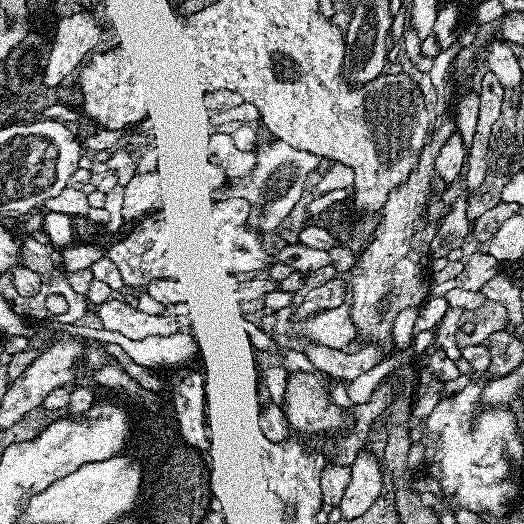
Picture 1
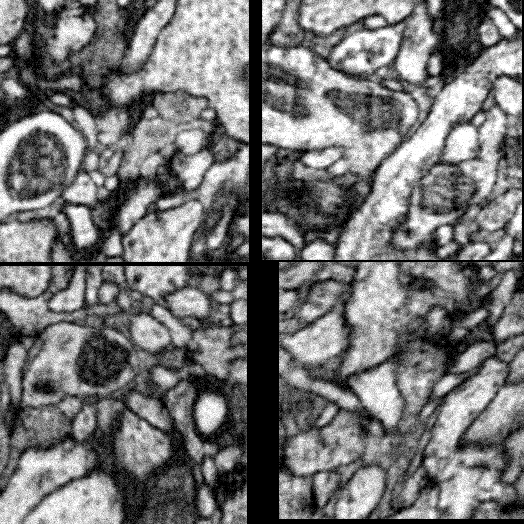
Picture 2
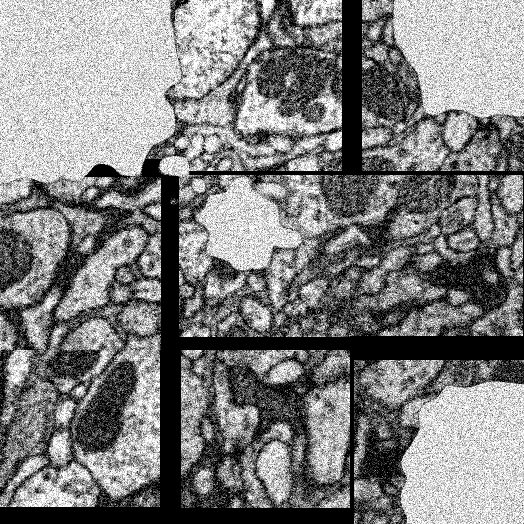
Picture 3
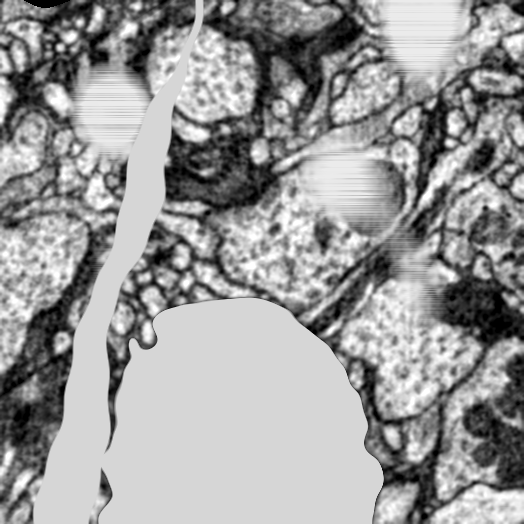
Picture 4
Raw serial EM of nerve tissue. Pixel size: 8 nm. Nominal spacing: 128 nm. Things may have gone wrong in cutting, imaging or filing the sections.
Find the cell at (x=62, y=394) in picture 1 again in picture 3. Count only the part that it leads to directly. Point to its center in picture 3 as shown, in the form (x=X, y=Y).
(x=65, y=408)

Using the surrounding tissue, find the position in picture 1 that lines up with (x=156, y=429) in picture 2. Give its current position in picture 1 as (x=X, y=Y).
(x=161, y=418)

